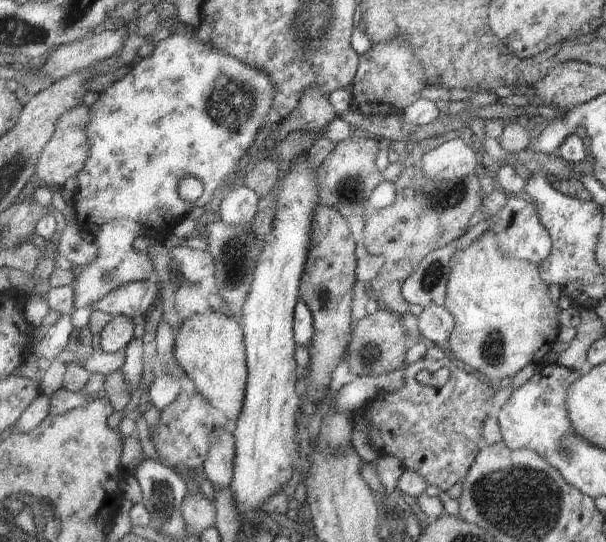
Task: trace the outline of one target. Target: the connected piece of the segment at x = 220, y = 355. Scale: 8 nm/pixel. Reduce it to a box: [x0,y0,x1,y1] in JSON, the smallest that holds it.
[175,310,250,427]

